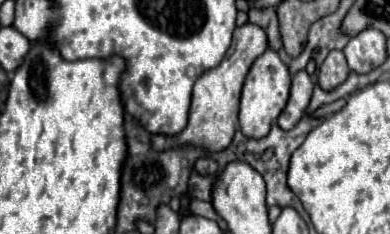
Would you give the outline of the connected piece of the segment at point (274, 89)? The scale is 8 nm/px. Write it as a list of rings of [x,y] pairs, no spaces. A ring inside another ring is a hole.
[[[268,48],[250,68],[244,88],[242,88],[242,102],[240,102],[240,128],[250,138],[264,138],[270,132],[270,126],[280,116],[288,102],[290,94],[290,70],[282,62],[280,54]]]

